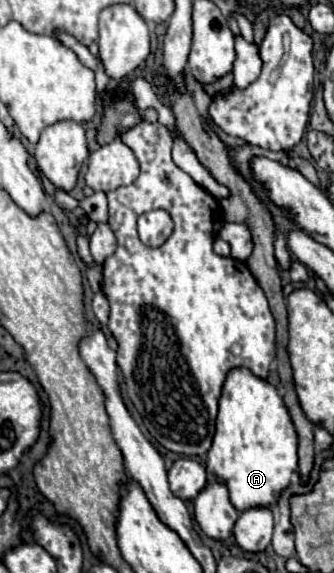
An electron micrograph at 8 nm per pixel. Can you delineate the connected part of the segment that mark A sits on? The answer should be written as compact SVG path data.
M239 366L227 372L219 398L217 430L213 436L213 446L207 452L205 466L209 480L219 480L227 484L231 502L239 512L247 510L249 506L275 506L275 496L281 494L281 490L287 488L291 482L293 470L297 468L297 432L277 388L267 380L255 376L249 368Z

